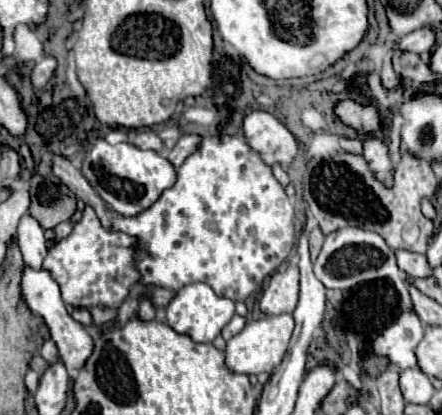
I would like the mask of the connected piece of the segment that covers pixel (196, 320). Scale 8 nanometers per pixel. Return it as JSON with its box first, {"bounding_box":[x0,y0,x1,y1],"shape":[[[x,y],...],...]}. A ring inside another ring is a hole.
{"bounding_box":[166,283,234,343],"shape":[[[192,283],[182,287],[172,299],[172,303],[166,307],[168,325],[176,333],[188,335],[196,343],[212,343],[214,337],[220,335],[222,327],[232,319],[232,315],[234,315],[234,301],[218,297],[206,283]]]}

